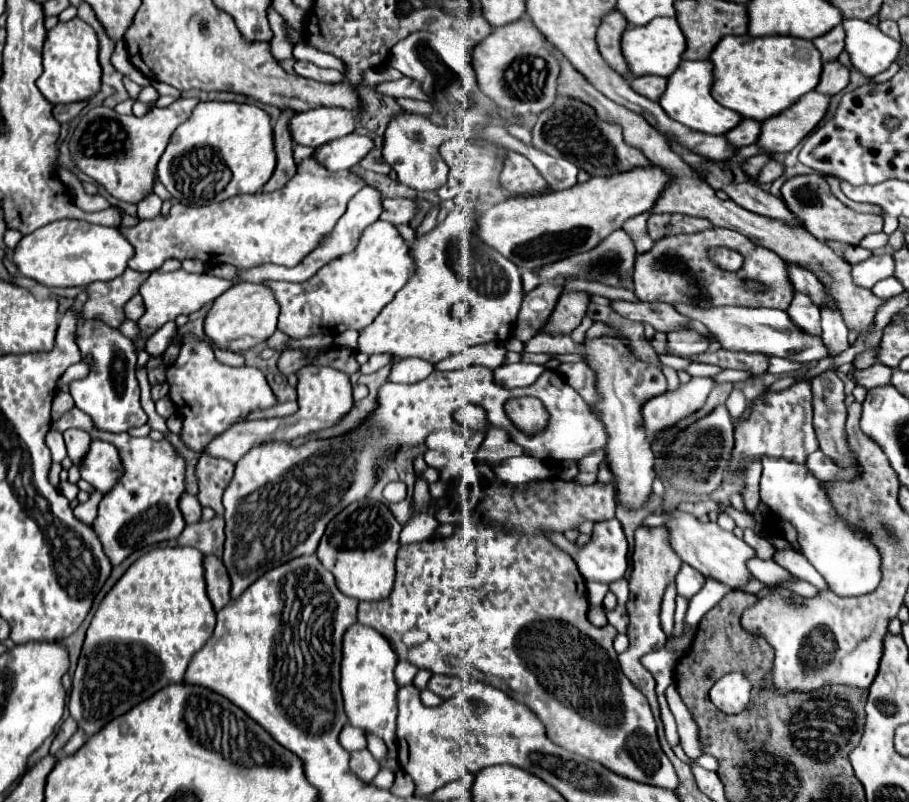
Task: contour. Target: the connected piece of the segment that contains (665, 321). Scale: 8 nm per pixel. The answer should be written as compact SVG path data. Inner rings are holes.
M611 301L611 307L625 319L631 321L647 321L653 325L655 331L681 331L687 329L687 319L685 315L679 315L679 311L675 311L675 307L671 307L669 303L627 303L627 301Z

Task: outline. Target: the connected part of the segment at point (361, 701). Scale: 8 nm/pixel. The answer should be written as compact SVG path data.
M355 623L345 631L343 637L343 661L341 661L341 691L345 701L345 713L353 727L373 733L385 741L389 751L397 751L395 743L395 711L397 711L397 683L393 679L393 669L397 665L397 655L393 653L389 641L367 625Z

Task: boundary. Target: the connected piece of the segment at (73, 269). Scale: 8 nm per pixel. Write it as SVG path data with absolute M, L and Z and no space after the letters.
M53 221L33 233L25 235L13 249L13 263L19 273L35 279L47 287L79 287L93 281L111 281L127 269L127 261L133 255L131 243L119 233L117 227L91 225L85 221Z

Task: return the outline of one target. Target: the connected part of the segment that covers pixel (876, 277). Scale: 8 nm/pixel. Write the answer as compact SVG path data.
M873 255L867 261L855 263L851 269L851 277L855 285L871 289L877 281L887 279L893 275L893 257L891 255Z

